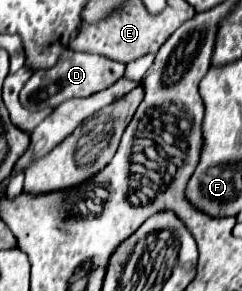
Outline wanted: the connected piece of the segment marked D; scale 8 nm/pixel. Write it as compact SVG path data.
M65 51L59 59L59 63L53 69L47 71L37 71L31 75L31 79L25 83L21 89L21 105L29 111L39 111L45 107L59 107L63 101L73 99L73 97L89 97L97 91L107 89L113 85L117 79L123 77L125 65L111 61L103 55L89 55L89 53L79 53L79 51Z

